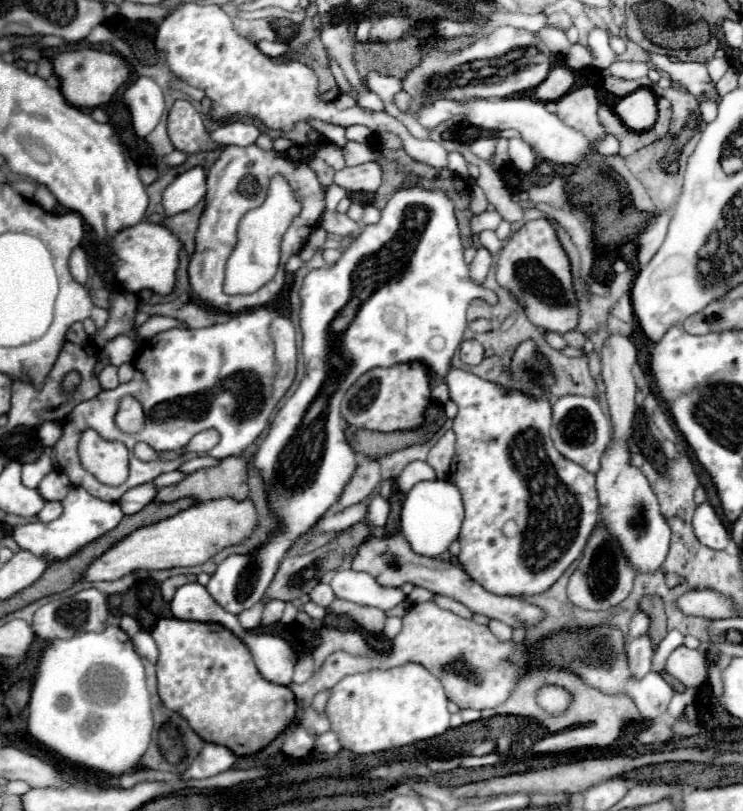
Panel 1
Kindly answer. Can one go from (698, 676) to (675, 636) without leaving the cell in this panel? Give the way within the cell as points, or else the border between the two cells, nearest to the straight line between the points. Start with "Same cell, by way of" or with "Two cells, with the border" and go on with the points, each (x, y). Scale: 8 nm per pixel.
Two cells, with the border (664, 671), (664, 663), (666, 659), (668, 659), (668, 657), (677, 648), (680, 648), (682, 645), (686, 644)

